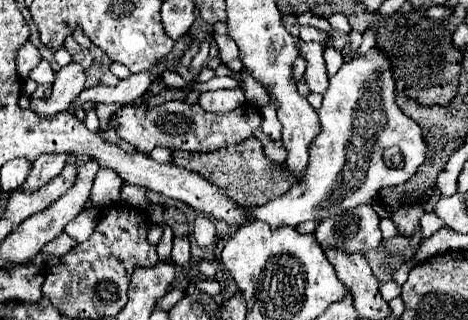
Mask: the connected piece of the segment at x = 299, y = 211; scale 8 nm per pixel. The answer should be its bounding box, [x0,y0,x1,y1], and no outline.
[246,46,426,230]

